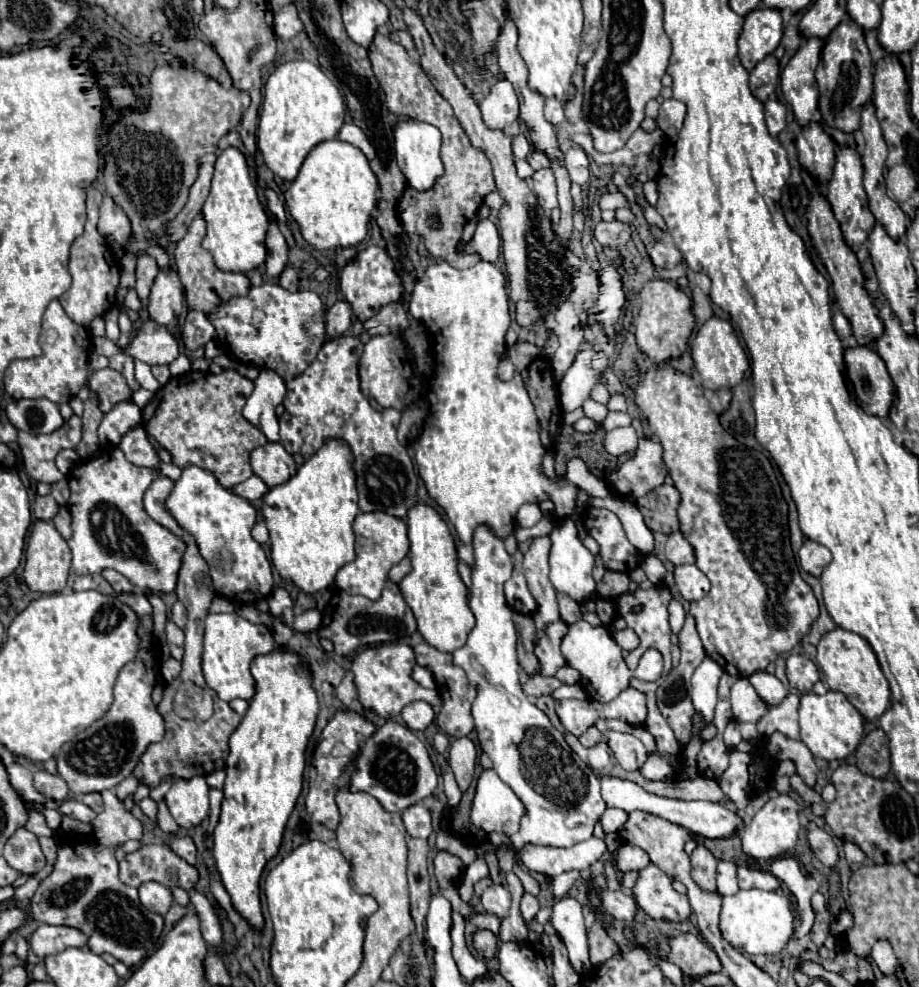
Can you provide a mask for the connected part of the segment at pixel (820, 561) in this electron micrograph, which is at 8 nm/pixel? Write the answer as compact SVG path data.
M805 539L803 547L799 551L799 559L801 559L801 567L807 573L819 577L821 571L825 569L825 565L831 563L831 551L827 547L811 541L811 539Z

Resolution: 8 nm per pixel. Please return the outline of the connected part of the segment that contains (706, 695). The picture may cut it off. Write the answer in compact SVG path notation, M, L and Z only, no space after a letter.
M705 657L701 661L701 665L695 669L693 679L691 679L691 685L693 685L691 697L693 697L695 711L699 715L703 715L707 721L707 725L701 733L703 741L709 741L717 733L715 725L711 721L713 721L715 703L717 703L717 683L719 683L721 675L723 675L723 669L711 657Z

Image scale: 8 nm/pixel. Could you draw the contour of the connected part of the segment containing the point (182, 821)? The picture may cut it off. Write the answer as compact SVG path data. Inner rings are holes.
M203 777L175 781L165 795L165 803L179 827L197 827L209 815L209 787Z

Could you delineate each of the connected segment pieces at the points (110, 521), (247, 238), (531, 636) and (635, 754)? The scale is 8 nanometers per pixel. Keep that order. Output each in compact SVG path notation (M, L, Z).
M105 447L99 451L97 457L69 471L67 479L71 487L71 497L67 501L67 507L73 519L73 535L67 543L73 551L71 571L75 575L91 575L91 573L101 573L103 569L115 569L143 591L151 591L151 593L173 593L175 591L181 559L183 559L187 545L167 527L155 523L143 509L143 493L155 477L157 477L155 469L137 467L129 463L119 447Z
M229 147L217 157L211 193L203 205L203 215L207 221L203 247L211 253L221 271L247 273L265 263L265 233L269 227L269 215L259 201L257 189L249 175L247 159L239 149Z
M513 613L513 623L517 627L517 637L519 637L519 651L521 651L521 665L523 669L533 675L539 671L537 665L531 667L535 655L533 655L533 647L535 647L535 623L531 615L521 615L521 613Z
M605 731L603 741L609 745L617 763L625 771L637 771L647 761L647 749L633 735L617 733L617 731Z

